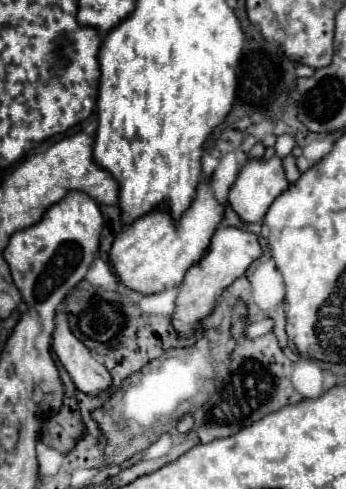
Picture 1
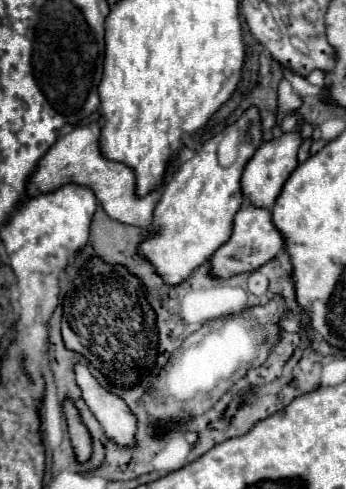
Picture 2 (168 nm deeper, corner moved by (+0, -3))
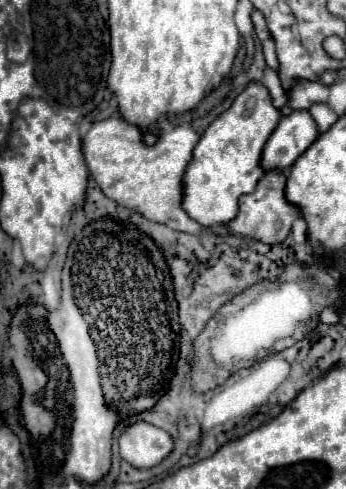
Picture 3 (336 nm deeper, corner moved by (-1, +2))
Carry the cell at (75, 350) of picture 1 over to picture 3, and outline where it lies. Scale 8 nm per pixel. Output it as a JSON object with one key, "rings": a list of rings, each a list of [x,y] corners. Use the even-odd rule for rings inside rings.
{"rings":[[[143,420],[131,422],[119,436],[121,458],[135,468],[157,466],[173,448],[171,436]]]}

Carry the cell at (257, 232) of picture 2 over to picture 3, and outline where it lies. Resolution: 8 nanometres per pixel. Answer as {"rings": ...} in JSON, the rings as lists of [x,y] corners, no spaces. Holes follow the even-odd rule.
{"rings":[[[273,170],[273,172],[263,174],[255,192],[239,198],[239,214],[237,214],[237,218],[233,218],[227,224],[227,232],[251,236],[253,240],[275,246],[275,244],[281,244],[287,238],[297,216],[299,216],[299,210],[285,200],[285,174]]]}

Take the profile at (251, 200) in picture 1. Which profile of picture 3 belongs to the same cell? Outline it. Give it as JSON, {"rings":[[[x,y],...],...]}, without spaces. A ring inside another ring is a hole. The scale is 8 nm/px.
{"rings":[[[295,110],[281,118],[273,134],[269,136],[263,154],[261,168],[269,172],[271,168],[291,168],[291,164],[315,142],[319,136],[317,124],[307,110]]]}

